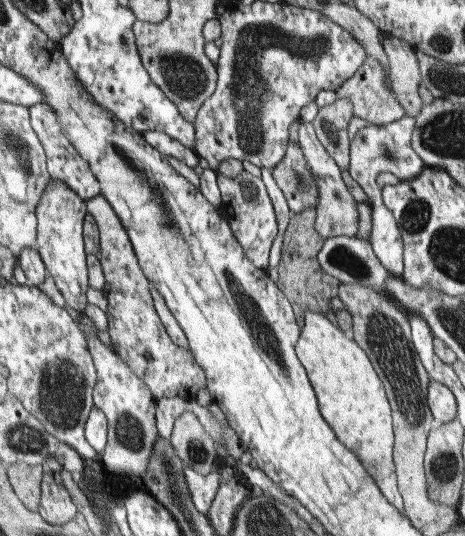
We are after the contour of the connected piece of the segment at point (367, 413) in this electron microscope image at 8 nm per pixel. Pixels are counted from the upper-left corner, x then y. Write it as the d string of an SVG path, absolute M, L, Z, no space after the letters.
M312 311L306 313L305 326L302 328L302 342L297 342L297 357L302 358L301 363L306 366L306 370L310 370L309 382L314 382L313 390L318 390L317 400L322 404L320 410L322 414L326 414L326 422L330 422L329 426L333 428L338 441L342 442L342 445L359 459L388 502L403 513L404 503L397 487L397 474L393 462L395 436L392 410L372 361L353 338L347 337L322 313Z

